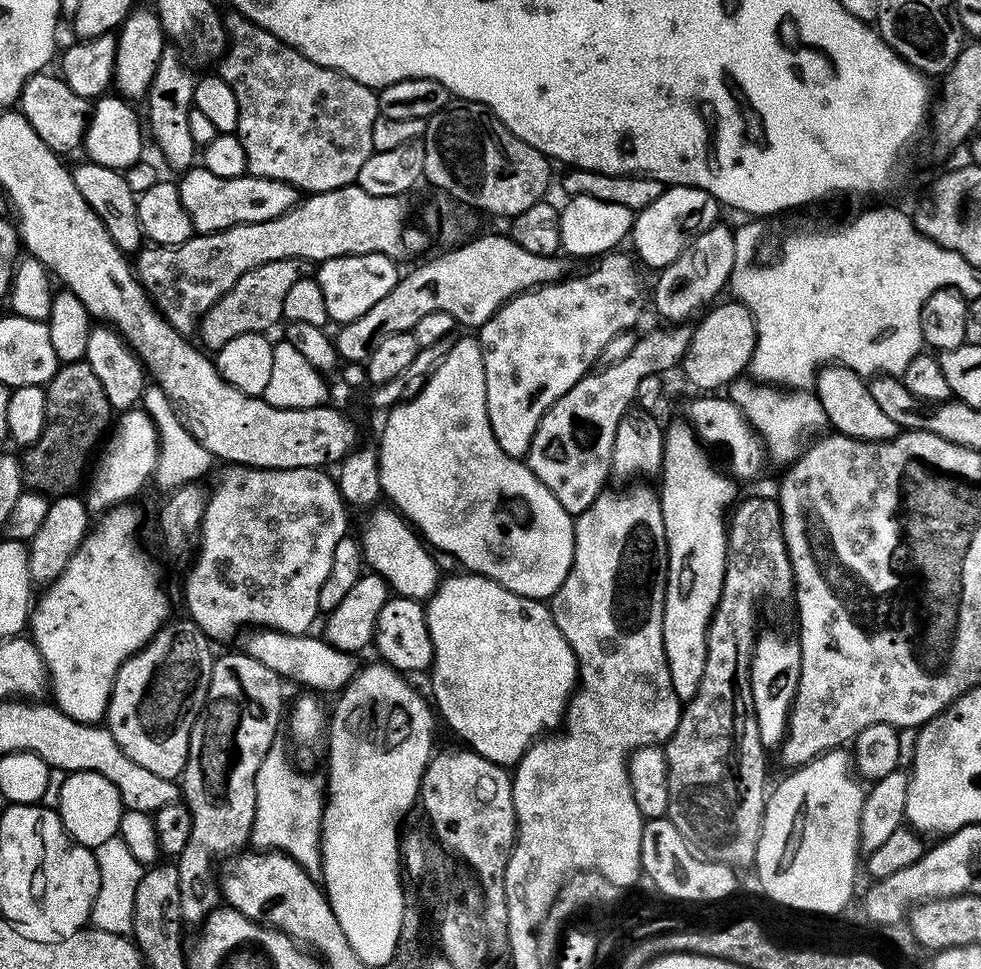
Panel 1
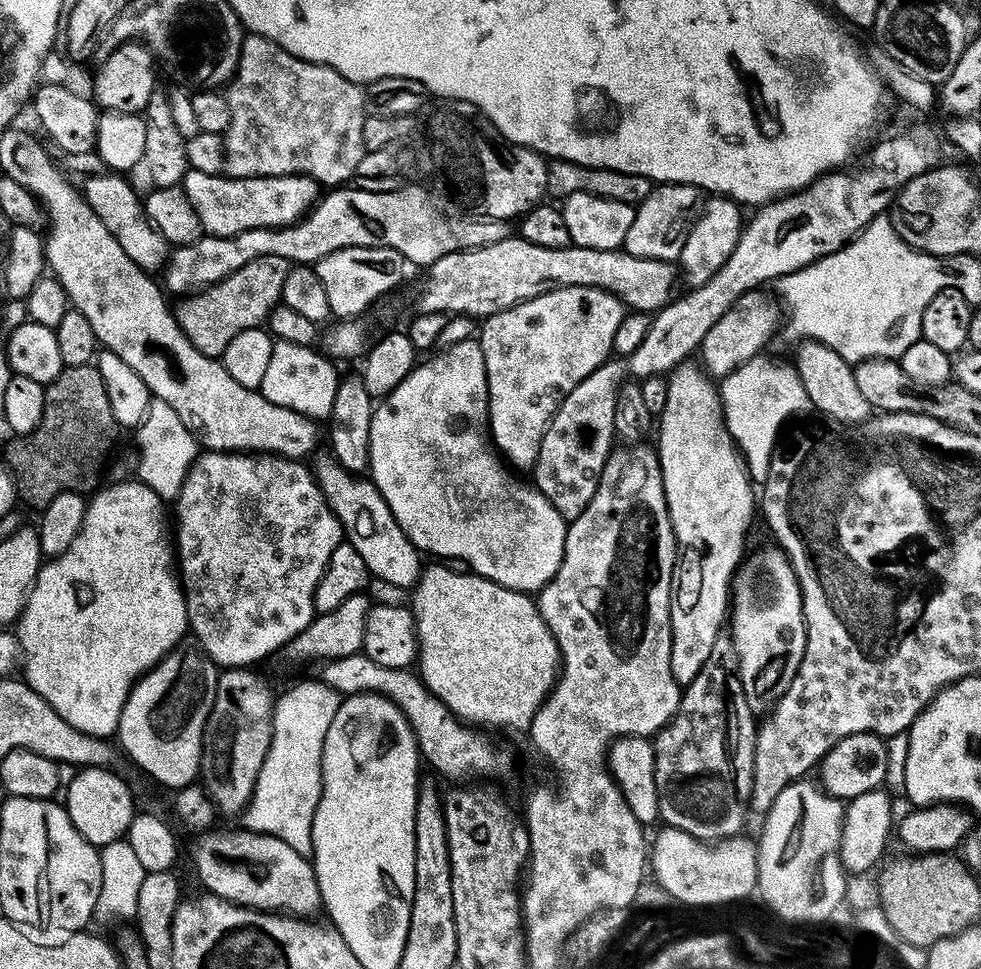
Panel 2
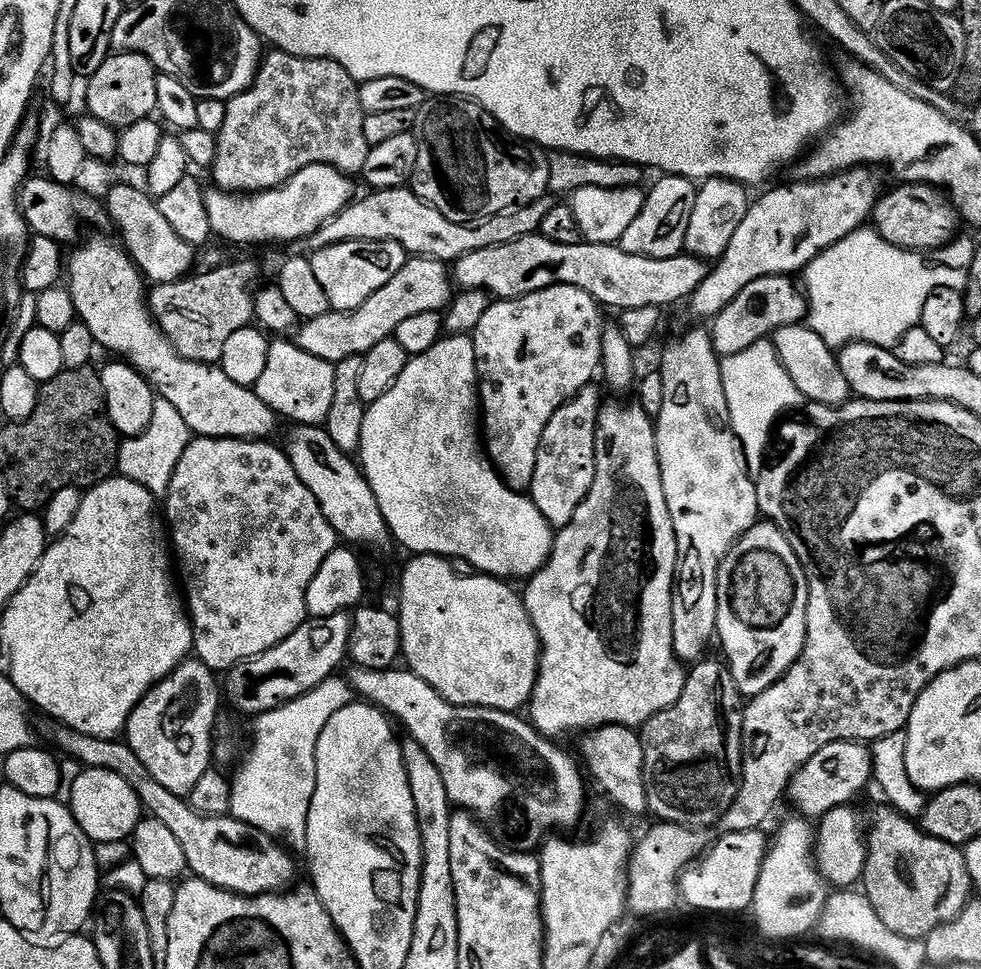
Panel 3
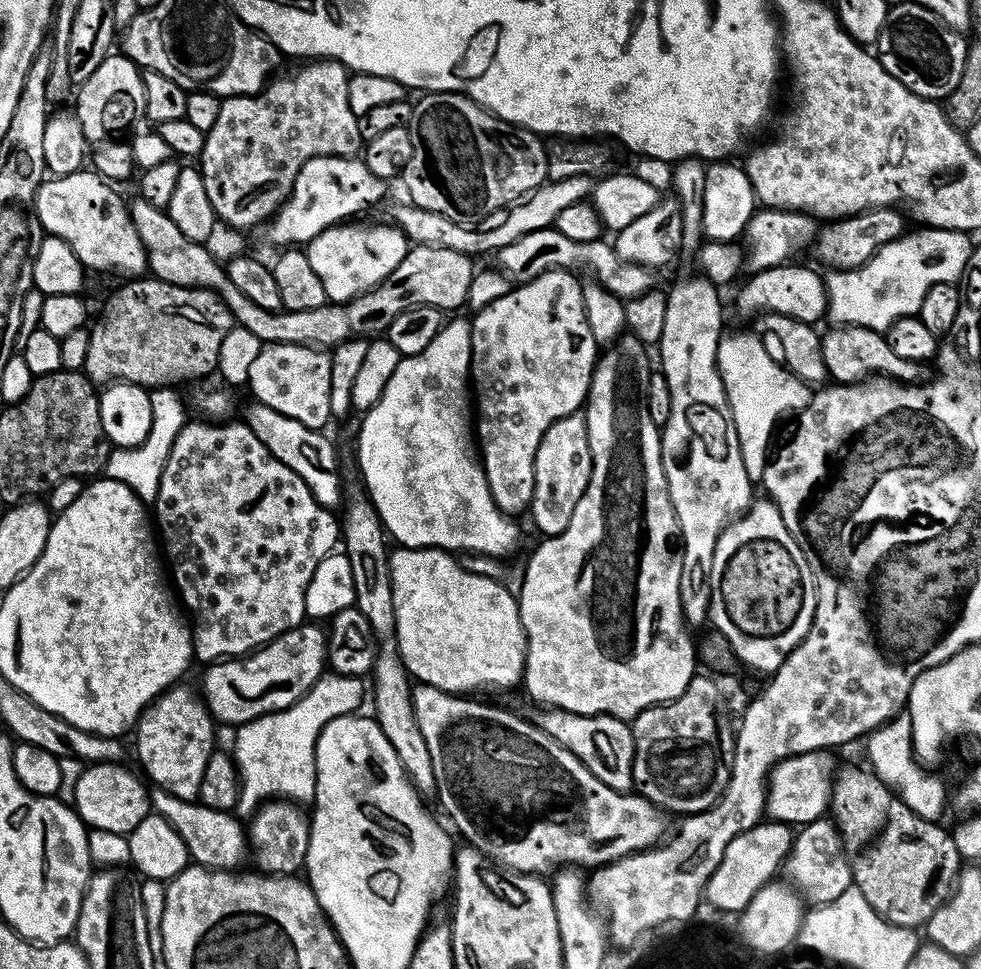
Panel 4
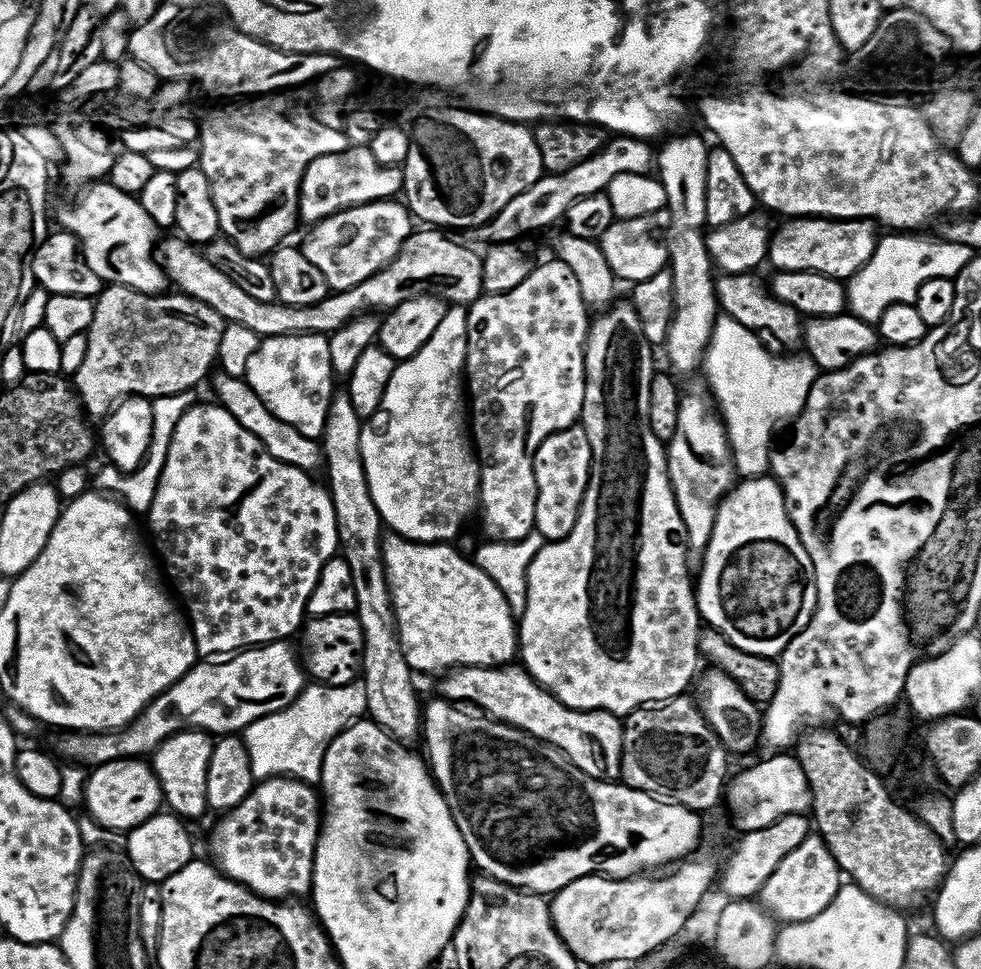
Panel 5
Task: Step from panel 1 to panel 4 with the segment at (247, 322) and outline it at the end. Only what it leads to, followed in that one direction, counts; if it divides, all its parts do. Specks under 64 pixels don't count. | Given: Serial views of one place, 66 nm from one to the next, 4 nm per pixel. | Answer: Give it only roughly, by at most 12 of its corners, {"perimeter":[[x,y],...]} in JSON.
{"perimeter":[[132,278],[91,325],[83,373],[147,390],[219,369],[211,288]]}

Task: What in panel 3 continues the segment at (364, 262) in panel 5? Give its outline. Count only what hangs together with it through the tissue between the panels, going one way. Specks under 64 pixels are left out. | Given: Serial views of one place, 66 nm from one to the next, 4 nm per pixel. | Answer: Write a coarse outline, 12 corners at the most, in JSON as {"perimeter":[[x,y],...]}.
{"perimeter":[[347,240],[310,259],[329,309],[354,310],[402,270],[393,240]]}

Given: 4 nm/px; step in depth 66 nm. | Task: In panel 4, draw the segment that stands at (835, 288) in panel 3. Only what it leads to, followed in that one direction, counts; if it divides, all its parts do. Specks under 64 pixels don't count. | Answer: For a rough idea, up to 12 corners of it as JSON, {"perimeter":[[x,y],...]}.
{"perimeter":[[909,231],[827,277],[837,325],[887,333],[962,276],[961,237]]}

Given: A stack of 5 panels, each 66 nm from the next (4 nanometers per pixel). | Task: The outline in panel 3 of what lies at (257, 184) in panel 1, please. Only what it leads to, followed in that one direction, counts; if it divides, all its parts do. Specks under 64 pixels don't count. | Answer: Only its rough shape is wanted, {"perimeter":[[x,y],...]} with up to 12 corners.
{"perimeter":[[302,166],[277,188],[204,188],[212,236],[311,237],[354,199],[353,177]]}

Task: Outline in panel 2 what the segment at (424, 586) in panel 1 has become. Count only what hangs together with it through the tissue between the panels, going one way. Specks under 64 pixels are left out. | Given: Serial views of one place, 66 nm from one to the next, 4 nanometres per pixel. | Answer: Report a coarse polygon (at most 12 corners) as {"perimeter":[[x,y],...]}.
{"perimeter":[[315,457],[316,484],[369,573],[396,588],[422,556],[371,479]]}

